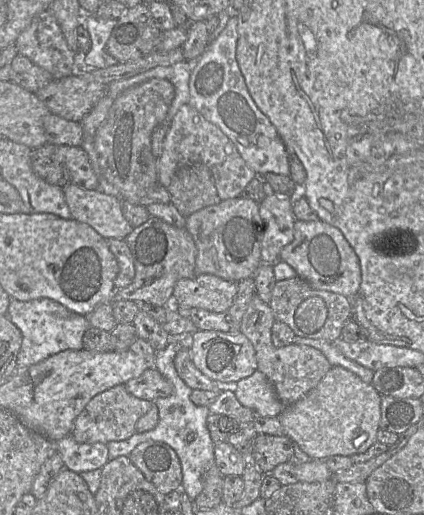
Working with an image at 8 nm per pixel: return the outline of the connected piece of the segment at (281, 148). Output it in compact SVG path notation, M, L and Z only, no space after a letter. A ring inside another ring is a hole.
M229 17L225 28L207 45L193 63L189 81L189 102L206 120L215 124L232 141L245 163L257 174L289 175L288 151L276 127L257 107L240 71L236 48L238 19Z

